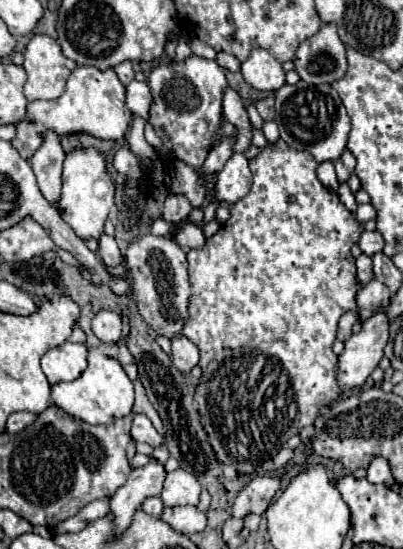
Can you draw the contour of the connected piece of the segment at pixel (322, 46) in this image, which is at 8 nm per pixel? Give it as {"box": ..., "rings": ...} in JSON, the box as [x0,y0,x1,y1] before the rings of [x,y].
{"box":[294,23,346,83],"rings":[[[324,23],[316,35],[302,41],[294,65],[306,83],[334,83],[346,73],[346,45],[340,41],[334,23]]]}

